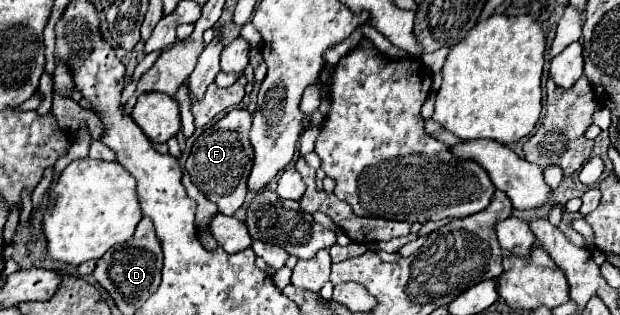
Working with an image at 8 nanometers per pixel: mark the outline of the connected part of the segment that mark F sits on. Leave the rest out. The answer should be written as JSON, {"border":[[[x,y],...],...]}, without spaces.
{"border":[[[233,109],[209,129],[205,129],[193,143],[187,173],[191,175],[193,185],[213,201],[221,213],[233,215],[245,199],[245,177],[249,177],[249,169],[253,165],[253,149],[249,149],[249,129],[251,129],[251,113],[245,109]]]}

